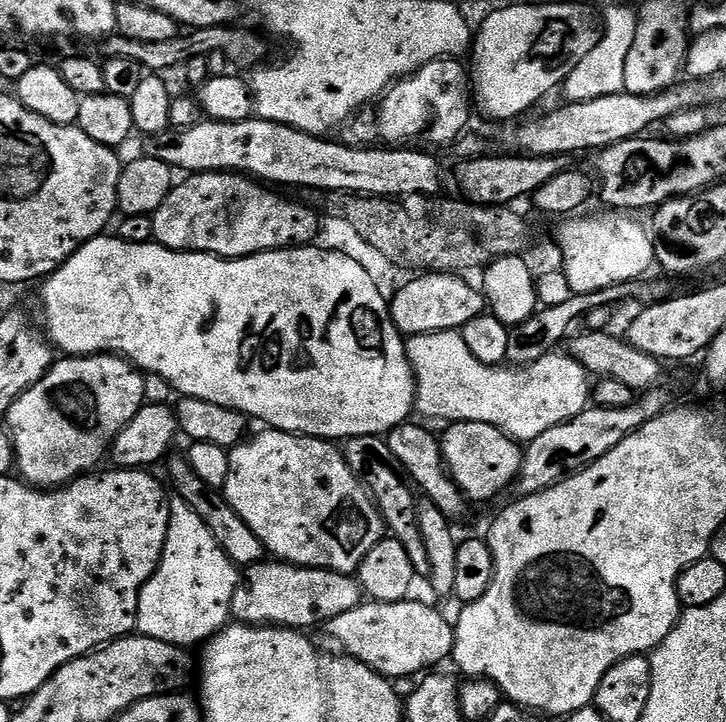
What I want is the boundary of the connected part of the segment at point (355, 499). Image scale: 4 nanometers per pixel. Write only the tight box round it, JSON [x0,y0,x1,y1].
[222,431,386,573]

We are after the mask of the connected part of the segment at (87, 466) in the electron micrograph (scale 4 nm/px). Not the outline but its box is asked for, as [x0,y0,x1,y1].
[6,356,145,490]

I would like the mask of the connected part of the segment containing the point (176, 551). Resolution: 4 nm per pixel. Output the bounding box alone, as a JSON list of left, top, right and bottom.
[136,500,242,646]

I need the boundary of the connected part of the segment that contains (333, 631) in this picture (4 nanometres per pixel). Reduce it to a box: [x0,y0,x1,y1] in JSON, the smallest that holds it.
[326,598,454,678]

